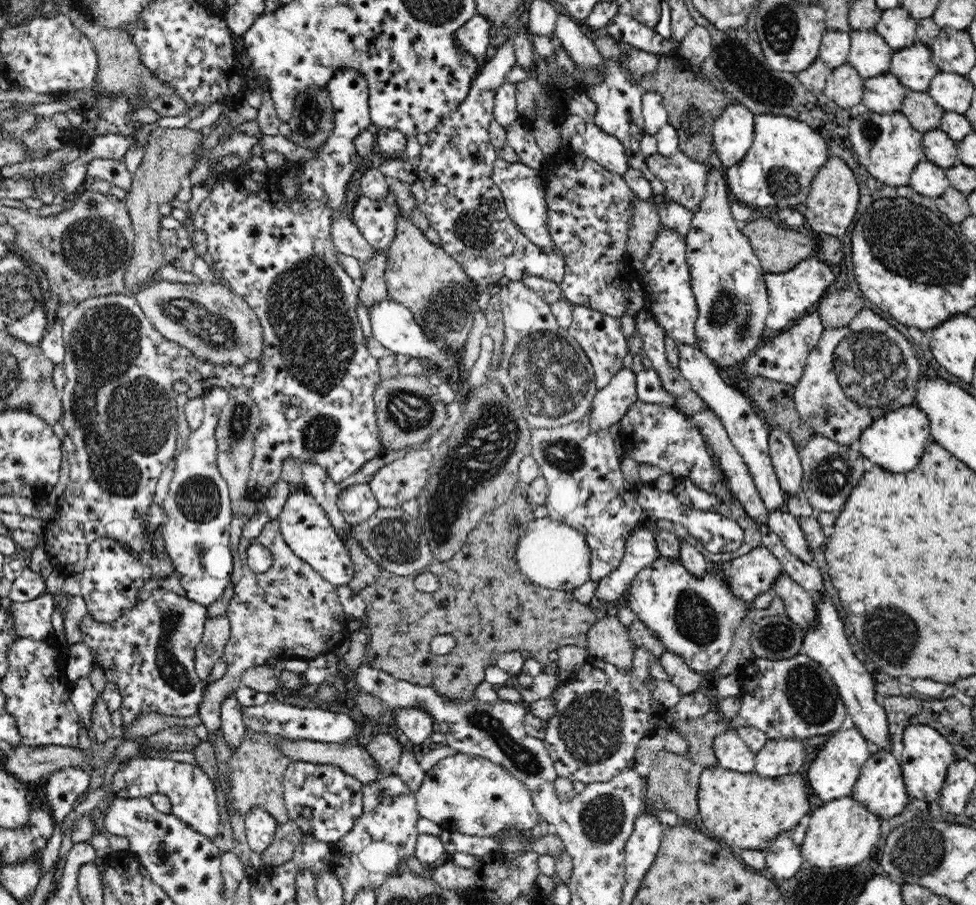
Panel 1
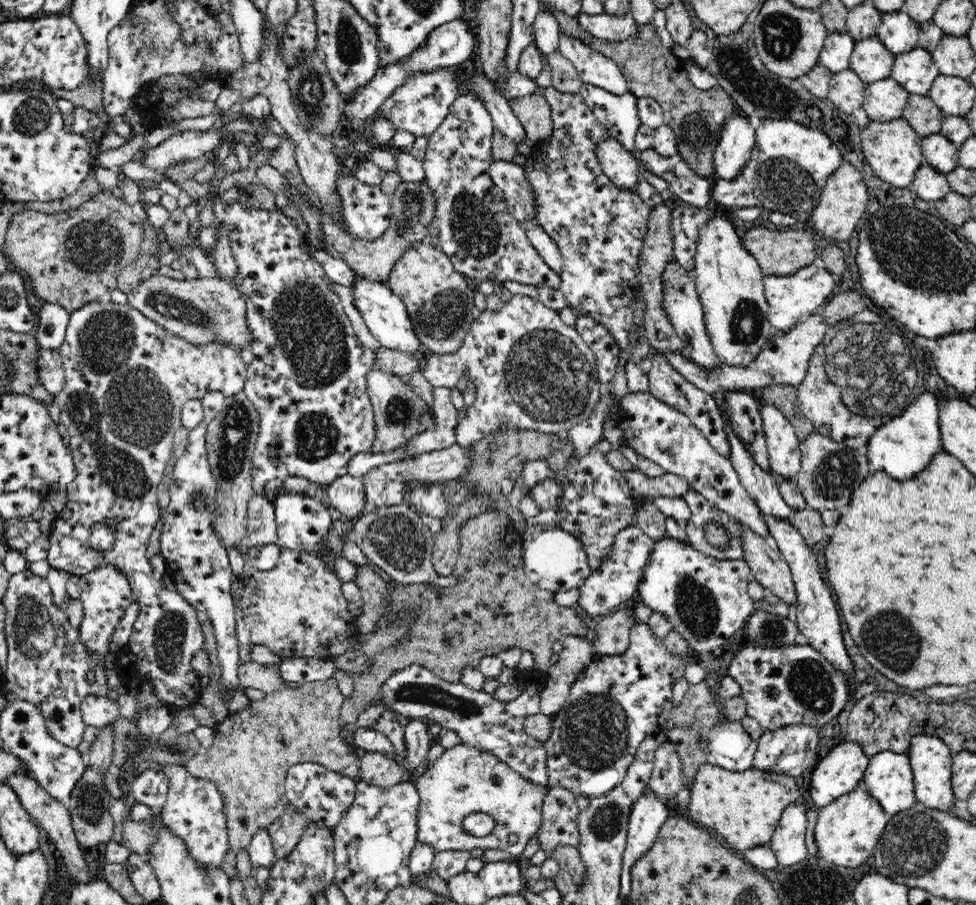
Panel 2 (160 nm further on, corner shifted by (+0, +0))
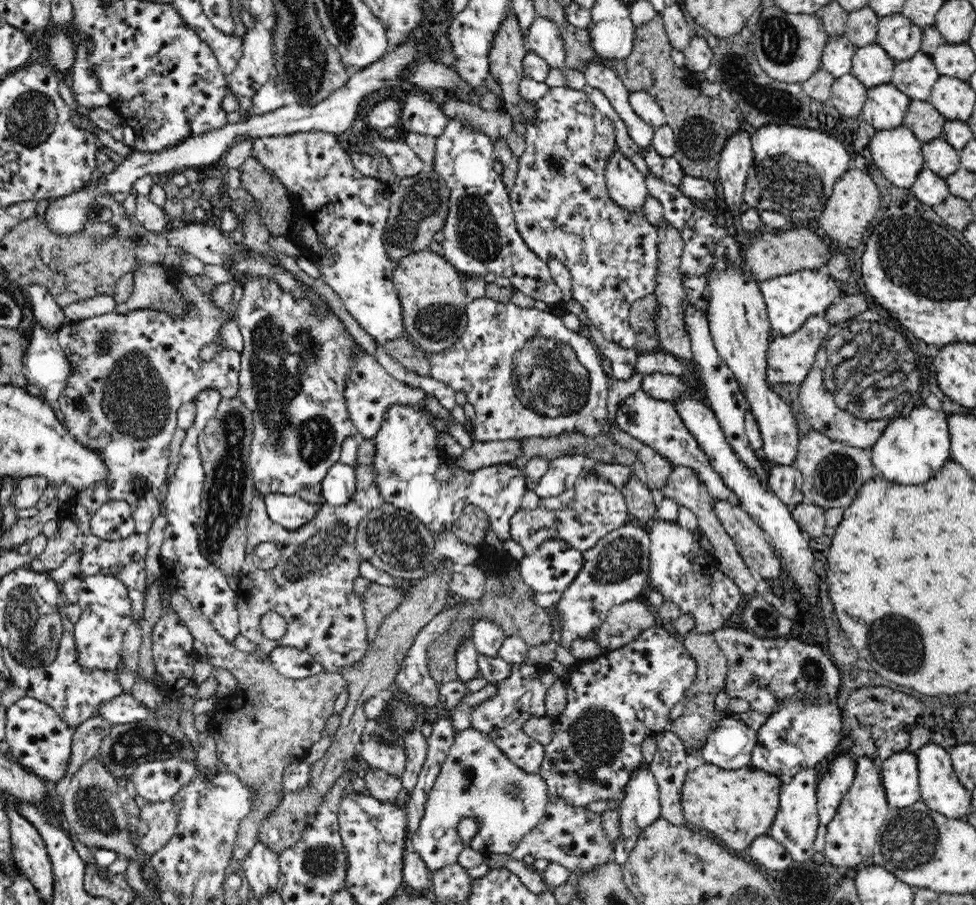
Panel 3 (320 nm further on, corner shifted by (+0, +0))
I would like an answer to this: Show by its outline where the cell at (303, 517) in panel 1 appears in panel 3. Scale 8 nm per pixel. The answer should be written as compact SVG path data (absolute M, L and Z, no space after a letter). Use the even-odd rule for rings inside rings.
M266 494L262 495L262 501L264 501L264 509L270 520L288 530L294 530L310 522L318 512L318 504L309 504L300 499L298 494Z

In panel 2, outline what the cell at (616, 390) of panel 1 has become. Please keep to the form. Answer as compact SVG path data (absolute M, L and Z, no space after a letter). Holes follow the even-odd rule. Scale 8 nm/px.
M604 390L594 414L576 426L572 426L565 433L574 447L574 454L572 454L574 459L588 454L589 450L603 439L602 424L604 424L606 414L610 412L610 406L612 406L612 399Z

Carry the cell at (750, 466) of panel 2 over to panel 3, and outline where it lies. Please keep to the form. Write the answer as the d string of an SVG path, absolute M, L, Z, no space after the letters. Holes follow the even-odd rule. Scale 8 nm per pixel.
M689 302L685 306L685 323L691 338L693 357L696 359L696 365L698 365L700 371L702 371L701 378L704 380L704 388L706 388L706 402L714 411L732 450L734 450L738 458L740 458L746 466L749 466L756 473L757 478L767 485L766 465L760 463L760 459L754 455L754 450L752 450L748 435L745 431L745 414L749 411L750 405L743 393L741 384L718 354L713 343L711 332L709 331L707 317L702 315L700 308L690 305Z

